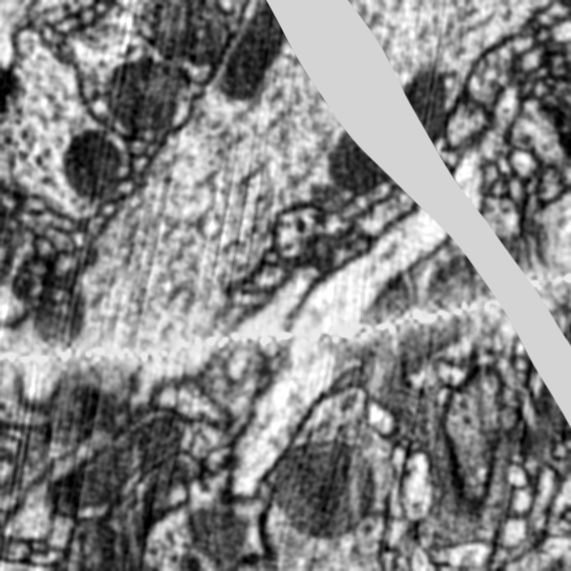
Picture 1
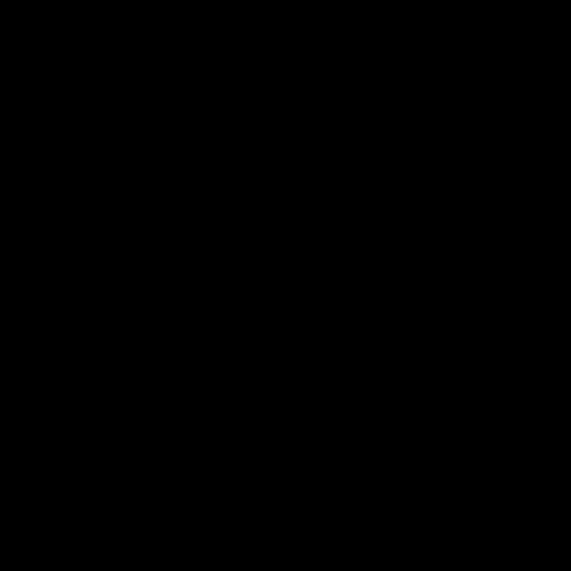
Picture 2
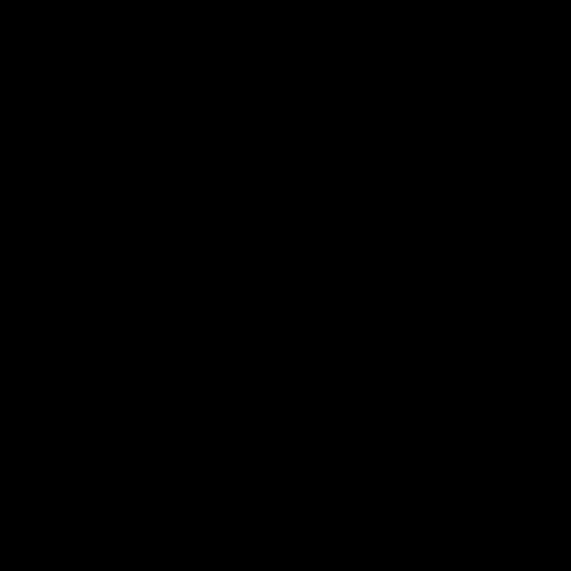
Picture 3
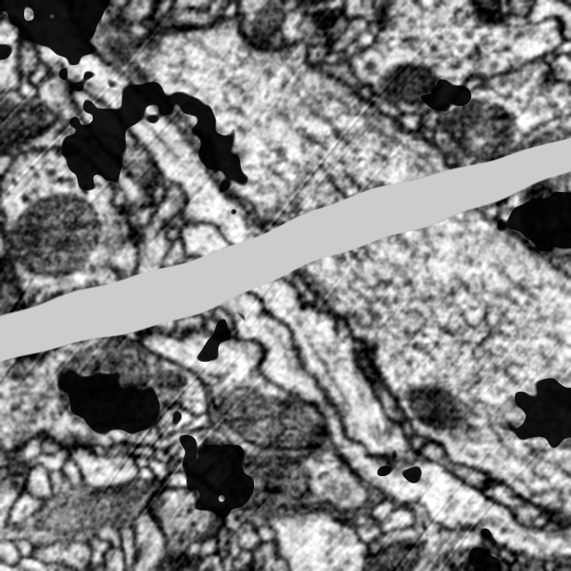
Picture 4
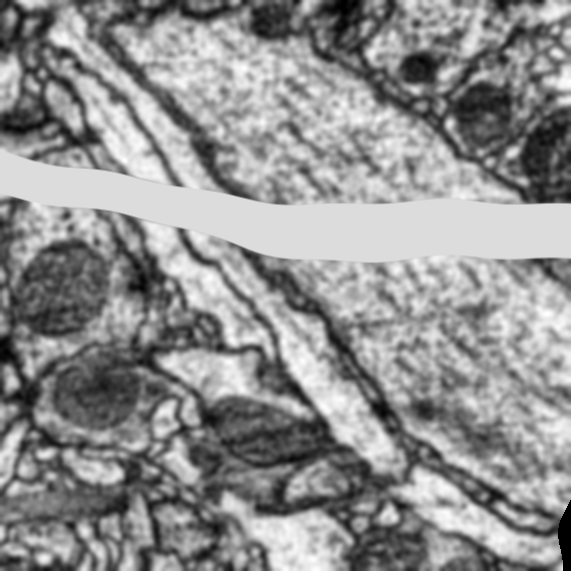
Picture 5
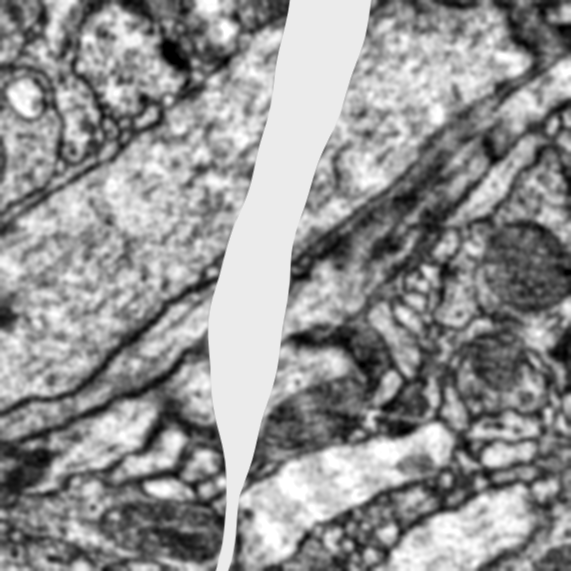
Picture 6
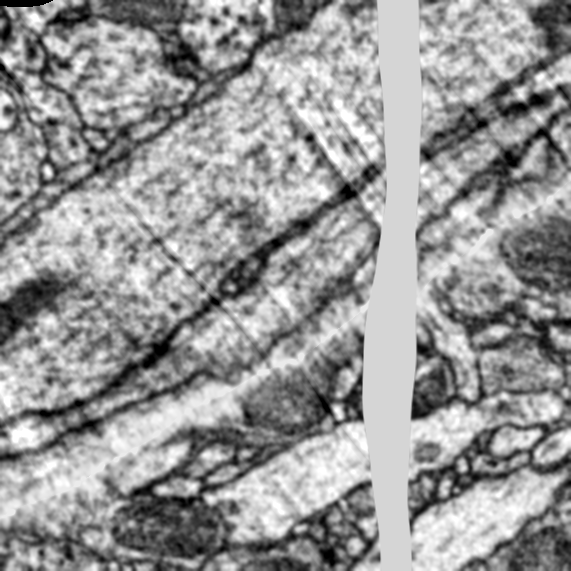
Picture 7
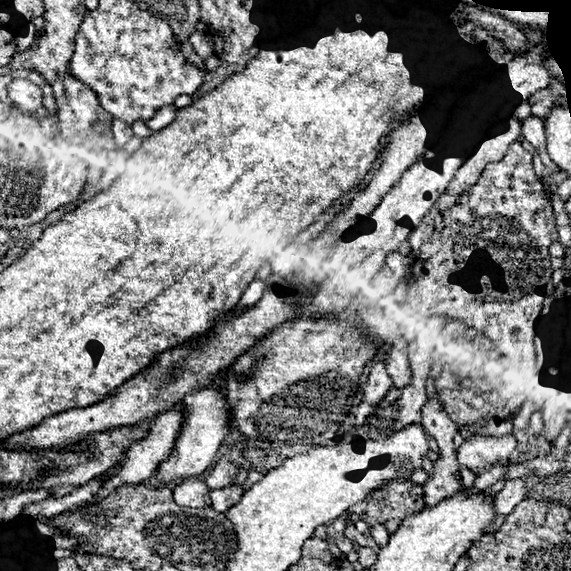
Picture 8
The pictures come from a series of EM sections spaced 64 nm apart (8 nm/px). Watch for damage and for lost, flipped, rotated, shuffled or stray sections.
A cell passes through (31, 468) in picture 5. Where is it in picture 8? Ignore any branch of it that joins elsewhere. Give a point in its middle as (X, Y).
(554, 422)

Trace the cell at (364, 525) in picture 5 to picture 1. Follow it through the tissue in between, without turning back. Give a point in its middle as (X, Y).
(552, 186)

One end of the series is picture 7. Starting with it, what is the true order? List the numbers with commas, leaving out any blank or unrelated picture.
7, 6, 8, 5, 4, 1

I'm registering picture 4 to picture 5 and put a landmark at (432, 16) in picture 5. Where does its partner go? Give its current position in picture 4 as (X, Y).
(426, 36)

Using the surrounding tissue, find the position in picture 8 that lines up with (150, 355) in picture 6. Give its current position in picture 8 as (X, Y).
(189, 366)

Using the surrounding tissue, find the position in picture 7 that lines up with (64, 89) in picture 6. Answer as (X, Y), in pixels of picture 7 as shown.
(33, 99)

